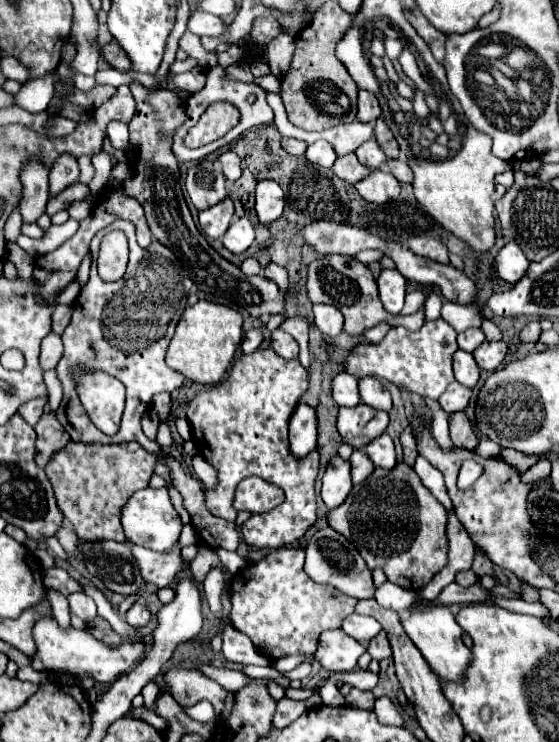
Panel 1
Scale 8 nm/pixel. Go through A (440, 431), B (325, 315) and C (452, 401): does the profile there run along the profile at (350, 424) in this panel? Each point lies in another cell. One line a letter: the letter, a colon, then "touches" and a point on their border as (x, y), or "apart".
A: apart
B: apart
C: apart

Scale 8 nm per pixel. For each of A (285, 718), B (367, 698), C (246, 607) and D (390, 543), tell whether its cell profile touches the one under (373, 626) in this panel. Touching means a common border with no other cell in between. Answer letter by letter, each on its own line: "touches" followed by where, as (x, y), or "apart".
A: apart
B: apart
C: touches (345, 617)
D: apart

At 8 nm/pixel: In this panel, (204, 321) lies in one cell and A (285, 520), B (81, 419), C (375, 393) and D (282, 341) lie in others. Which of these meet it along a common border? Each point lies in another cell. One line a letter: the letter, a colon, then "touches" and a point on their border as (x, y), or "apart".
A: touches (216, 383)
B: touches (167, 348)
C: apart
D: apart

